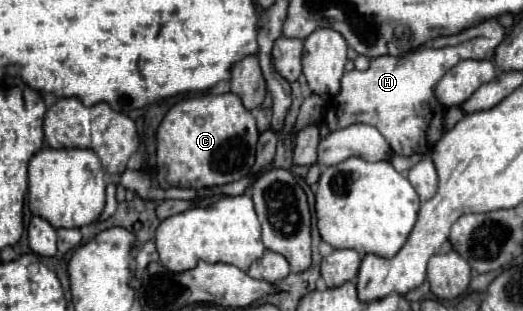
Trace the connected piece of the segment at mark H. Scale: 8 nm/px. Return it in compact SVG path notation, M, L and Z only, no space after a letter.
M497 20L483 22L483 26L473 26L471 30L463 30L463 34L439 36L435 40L429 40L427 46L407 52L403 54L403 58L401 56L375 58L365 72L359 70L345 72L341 80L341 92L333 96L325 106L325 122L329 122L327 124L329 130L333 132L347 128L349 124L363 122L375 126L383 134L383 138L391 144L393 152L399 156L411 156L413 152L429 154L429 150L443 134L445 108L437 102L433 94L439 78L443 78L443 74L461 60L467 58L491 60L495 42L499 42L495 38L489 38L493 34L503 34L503 28L499 26Z

